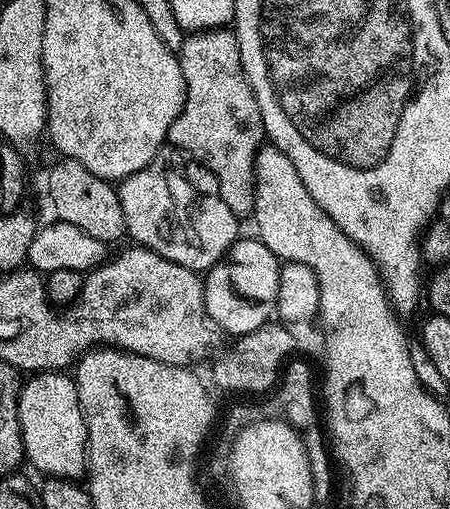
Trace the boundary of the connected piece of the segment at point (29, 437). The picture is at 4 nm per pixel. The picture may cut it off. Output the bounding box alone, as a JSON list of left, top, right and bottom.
[18,371,86,478]

